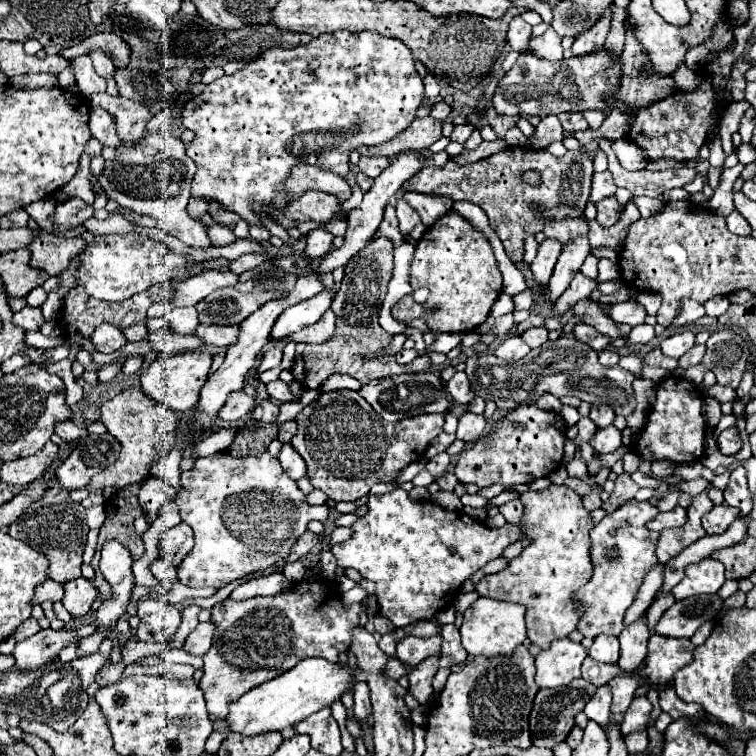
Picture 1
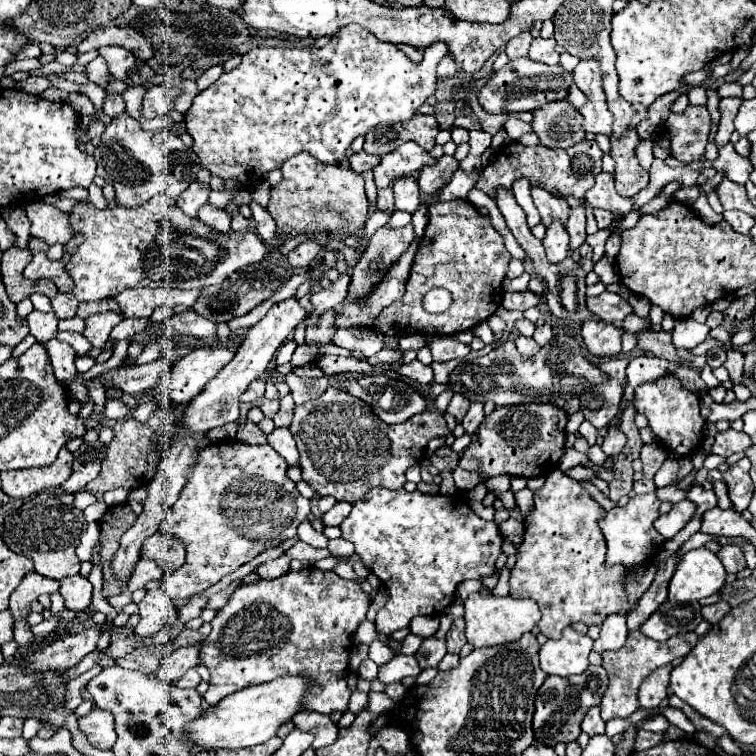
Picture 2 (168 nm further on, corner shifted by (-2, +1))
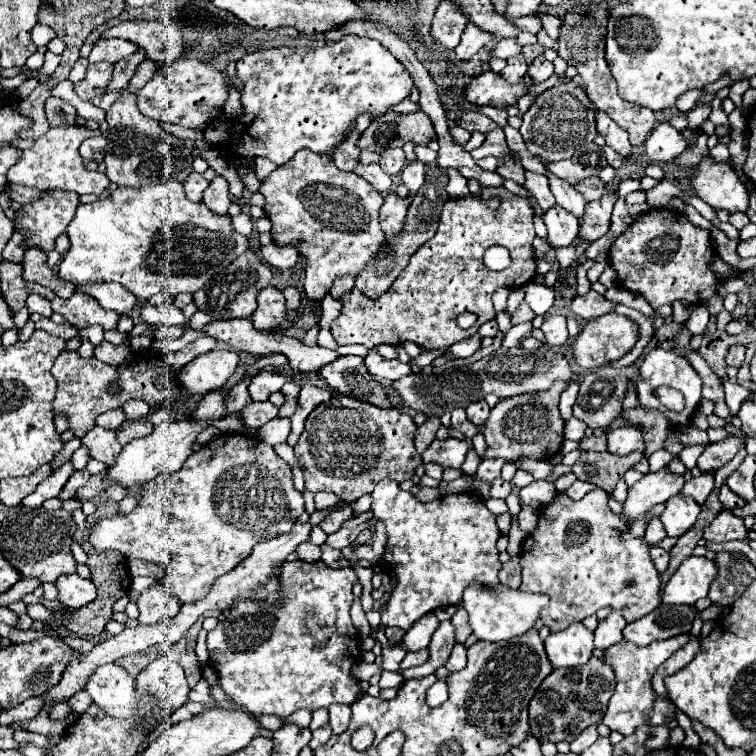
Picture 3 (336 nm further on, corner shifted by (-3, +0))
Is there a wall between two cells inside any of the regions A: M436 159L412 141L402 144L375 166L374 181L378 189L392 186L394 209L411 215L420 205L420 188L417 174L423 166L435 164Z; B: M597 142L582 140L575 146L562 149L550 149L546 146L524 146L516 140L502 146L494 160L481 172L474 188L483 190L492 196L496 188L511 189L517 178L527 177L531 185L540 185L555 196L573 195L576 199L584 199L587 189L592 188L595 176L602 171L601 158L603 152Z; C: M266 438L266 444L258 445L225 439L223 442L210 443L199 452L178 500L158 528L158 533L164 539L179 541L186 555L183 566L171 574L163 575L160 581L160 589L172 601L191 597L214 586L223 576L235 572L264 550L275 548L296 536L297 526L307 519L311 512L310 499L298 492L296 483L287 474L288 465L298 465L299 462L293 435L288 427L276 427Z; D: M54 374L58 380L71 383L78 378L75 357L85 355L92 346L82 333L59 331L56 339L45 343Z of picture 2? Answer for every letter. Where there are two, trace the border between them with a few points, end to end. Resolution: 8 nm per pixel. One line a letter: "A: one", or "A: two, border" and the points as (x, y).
A: two, border (416, 175), (400, 175), (391, 185)
B: one
C: two, border (267, 443), (282, 457), (287, 465)
D: two, border (56, 339), (66, 341), (77, 355)

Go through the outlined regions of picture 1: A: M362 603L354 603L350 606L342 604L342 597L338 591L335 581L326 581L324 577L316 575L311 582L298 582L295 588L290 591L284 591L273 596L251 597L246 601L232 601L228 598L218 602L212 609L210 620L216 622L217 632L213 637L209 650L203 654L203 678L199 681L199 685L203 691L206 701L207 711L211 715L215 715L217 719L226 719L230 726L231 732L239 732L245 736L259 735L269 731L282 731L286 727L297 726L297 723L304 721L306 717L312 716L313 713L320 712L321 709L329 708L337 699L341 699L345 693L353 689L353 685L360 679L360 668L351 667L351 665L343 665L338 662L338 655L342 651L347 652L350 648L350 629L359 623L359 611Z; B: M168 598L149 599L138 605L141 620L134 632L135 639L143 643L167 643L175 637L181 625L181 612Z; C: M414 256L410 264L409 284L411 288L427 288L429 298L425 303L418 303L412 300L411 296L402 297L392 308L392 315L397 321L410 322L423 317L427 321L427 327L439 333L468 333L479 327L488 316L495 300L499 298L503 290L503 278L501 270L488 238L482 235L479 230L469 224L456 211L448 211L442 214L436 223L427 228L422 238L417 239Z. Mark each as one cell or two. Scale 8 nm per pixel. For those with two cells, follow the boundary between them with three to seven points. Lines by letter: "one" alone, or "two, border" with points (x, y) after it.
A: two, border (338, 663), (318, 656), (306, 657), (235, 700), (229, 706), (226, 718)
B: one
C: one

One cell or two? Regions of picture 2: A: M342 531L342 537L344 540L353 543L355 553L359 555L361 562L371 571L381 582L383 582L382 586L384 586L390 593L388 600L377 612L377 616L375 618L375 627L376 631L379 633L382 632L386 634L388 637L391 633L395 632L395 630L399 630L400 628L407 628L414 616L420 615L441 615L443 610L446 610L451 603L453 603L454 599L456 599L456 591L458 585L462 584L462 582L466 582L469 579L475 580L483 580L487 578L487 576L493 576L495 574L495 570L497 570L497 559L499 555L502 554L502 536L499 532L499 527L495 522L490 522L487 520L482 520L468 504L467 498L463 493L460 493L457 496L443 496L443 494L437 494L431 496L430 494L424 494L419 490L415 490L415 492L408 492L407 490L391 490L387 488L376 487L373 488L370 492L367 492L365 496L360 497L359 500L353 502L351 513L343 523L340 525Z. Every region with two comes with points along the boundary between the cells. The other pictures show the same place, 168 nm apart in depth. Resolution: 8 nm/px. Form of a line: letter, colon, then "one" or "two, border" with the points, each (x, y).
A: one

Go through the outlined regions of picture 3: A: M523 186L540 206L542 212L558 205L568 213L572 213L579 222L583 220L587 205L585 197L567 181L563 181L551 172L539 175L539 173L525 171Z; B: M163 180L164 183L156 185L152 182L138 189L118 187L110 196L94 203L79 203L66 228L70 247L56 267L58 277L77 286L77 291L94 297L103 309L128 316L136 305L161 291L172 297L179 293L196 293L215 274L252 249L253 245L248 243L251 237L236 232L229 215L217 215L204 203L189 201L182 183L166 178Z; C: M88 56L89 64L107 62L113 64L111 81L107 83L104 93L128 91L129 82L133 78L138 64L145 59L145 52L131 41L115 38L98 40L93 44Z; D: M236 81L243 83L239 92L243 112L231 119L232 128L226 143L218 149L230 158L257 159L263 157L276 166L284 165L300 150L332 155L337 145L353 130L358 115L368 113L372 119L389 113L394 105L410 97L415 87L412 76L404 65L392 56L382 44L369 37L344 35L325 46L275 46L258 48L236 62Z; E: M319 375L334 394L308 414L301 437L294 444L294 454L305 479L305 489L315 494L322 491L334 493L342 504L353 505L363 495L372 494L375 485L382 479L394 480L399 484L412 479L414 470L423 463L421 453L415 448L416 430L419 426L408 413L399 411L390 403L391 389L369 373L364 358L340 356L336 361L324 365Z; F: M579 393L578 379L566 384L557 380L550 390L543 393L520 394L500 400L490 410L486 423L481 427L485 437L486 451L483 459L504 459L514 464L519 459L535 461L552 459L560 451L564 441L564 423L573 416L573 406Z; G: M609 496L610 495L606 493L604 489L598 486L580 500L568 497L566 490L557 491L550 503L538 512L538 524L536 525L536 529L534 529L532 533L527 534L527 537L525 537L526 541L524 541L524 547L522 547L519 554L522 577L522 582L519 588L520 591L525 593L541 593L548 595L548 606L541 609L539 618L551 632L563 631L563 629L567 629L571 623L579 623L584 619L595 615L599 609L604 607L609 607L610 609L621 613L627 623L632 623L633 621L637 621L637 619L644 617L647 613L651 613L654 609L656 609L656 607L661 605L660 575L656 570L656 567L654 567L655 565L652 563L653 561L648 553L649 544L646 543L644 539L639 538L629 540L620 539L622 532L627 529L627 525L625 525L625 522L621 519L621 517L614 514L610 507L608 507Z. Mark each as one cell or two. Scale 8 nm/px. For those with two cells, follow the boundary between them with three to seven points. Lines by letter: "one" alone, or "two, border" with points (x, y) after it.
A: two, border (547, 174), (549, 191), (557, 204)
B: two, border (77, 286), (92, 284), (96, 281), (115, 281), (133, 292), (142, 301)
C: two, border (139, 49), (125, 56), (112, 63)
D: one
E: two, border (334, 393), (354, 396), (380, 408), (396, 409)
F: two, border (567, 384), (560, 393), (558, 400), (558, 410), (564, 422)
G: one

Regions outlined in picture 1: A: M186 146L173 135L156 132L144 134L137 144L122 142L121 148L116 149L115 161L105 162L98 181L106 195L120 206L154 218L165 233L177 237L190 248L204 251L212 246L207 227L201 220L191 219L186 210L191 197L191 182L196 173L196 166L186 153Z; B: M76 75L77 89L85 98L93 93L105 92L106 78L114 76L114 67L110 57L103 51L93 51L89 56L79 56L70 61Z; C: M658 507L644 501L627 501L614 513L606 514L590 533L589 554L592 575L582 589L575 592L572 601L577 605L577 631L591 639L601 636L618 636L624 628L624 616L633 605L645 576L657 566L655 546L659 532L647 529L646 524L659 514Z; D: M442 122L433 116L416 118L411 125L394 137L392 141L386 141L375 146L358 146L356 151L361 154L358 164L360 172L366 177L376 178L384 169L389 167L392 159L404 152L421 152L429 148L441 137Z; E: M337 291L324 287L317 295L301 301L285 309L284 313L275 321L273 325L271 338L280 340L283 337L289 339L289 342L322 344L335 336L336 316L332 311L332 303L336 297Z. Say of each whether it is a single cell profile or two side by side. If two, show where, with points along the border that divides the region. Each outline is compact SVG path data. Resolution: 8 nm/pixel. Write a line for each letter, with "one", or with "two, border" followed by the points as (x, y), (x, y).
A: one
B: two, border (89, 56), (88, 58), (94, 70), (105, 79)
C: one
D: two, border (361, 156), (384, 155), (392, 158)
E: two, border (331, 310), (329, 309), (315, 323), (299, 331), (292, 332), (285, 337)

